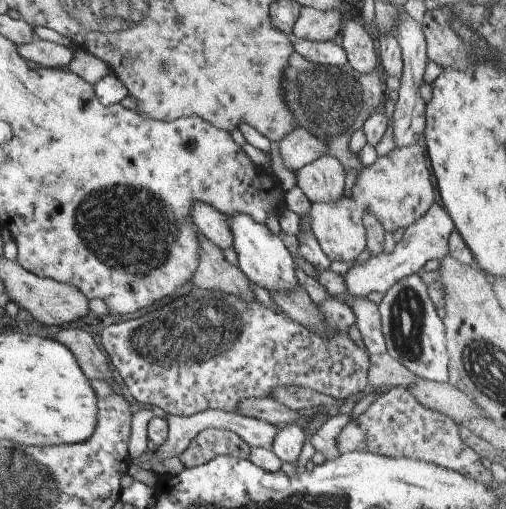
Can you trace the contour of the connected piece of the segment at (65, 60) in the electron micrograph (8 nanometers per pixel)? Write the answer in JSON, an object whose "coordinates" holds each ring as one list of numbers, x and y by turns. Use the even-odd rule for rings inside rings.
{"coordinates":[[35,34,32,42,16,46,18,56,26,62,34,62,46,68,66,69,72,62,73,51,67,46,41,40]]}

